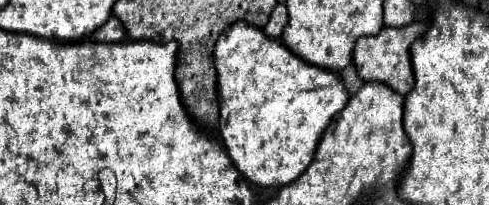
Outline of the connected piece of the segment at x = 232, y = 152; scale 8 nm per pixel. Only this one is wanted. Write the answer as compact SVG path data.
M235 22L223 32L213 50L213 62L219 80L219 132L229 158L245 178L259 186L287 186L311 164L325 128L349 100L341 76L303 62L283 46L281 40L269 40L261 30L247 22Z

